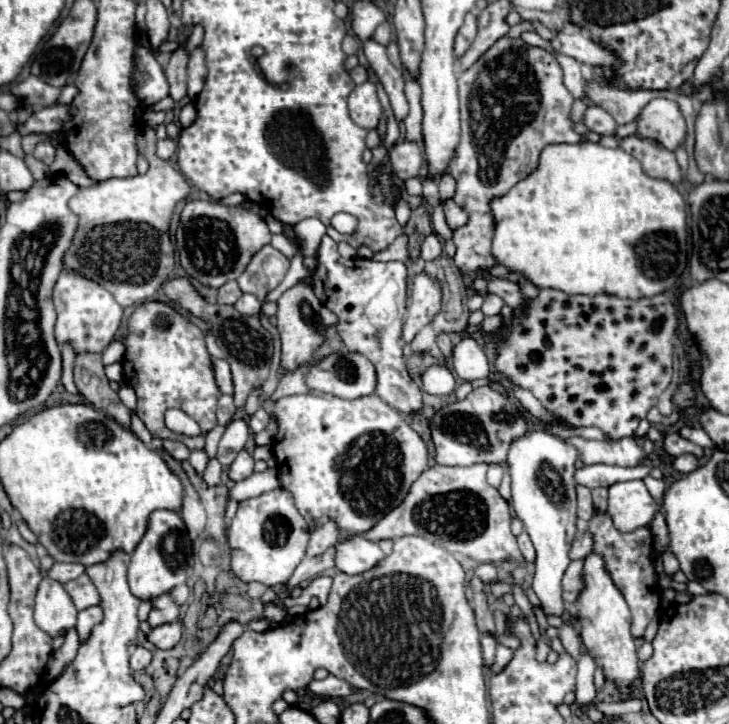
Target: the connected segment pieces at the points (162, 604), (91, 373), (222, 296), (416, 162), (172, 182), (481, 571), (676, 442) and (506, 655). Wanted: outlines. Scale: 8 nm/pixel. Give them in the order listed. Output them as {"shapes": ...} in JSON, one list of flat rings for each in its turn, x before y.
{"shapes":[[[162,594,162,598,153,600,153,608,147,619,151,628,178,620,180,620,180,604,170,594]],[[82,352,74,360,74,384,92,406,100,408,106,416,118,420,122,426,130,426,130,410,120,402,118,394,110,388,104,374,102,354]],[[230,280,218,288,218,302,220,304,234,304,240,296,242,296,242,290,236,280]],[[396,142,390,148,390,164,394,170,394,176,400,180,408,180,412,176,418,176,422,166,422,150,414,142]],[[146,126,138,134,138,150,148,150,150,170,144,176,136,174,134,178,110,178,90,188,80,188,80,192,70,198,68,206,78,216,78,230,72,238,72,246,64,252,62,260,64,270,100,284,102,288,112,292,112,296,122,308,146,302,168,280,174,268,174,248,168,236,168,226,176,204,190,192,190,184,186,182,186,178,174,166,170,166,170,162,160,160,156,156,154,128]],[[480,564,474,574,476,574,484,584,490,584,490,582,496,580,496,568,494,568,492,564]],[[672,432,664,438,664,452,670,456,682,456,682,454,694,454,696,458,704,456,702,446,686,440,684,436,680,436,678,432]],[[498,646,498,650,496,650,496,662,492,664,492,674,502,672,506,668,506,664,510,662,510,658,512,658,512,650,508,650,506,646]]]}

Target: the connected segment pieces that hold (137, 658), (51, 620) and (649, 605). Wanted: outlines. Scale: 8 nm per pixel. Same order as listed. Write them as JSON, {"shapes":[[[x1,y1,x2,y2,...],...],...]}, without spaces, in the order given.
{"shapes":[[[136,646,132,656,130,656,130,668,132,670,144,670,150,662,152,662,152,652,142,648,142,646]],[[44,576,36,592,34,620,48,636,58,638,76,626,76,608,60,582]],[[594,514,590,520,588,530,594,534,594,546,592,550,600,552,604,556,606,568,610,576,614,578,614,584,624,594,630,612,632,612,632,636,642,638,644,628,648,622,656,616,656,610,660,606,660,590,658,590,658,576,650,558,652,552,652,534,648,528,638,528,636,532,618,532,608,514]]]}

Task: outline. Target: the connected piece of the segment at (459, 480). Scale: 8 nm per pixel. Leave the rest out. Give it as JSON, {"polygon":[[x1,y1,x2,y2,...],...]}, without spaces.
{"polygon":[[472,464,464,468,432,466,420,474,412,484,408,496,396,506,374,530,366,532,364,538,382,540,398,538,402,534,424,536,434,544,440,544,448,552,464,554,476,562,500,562,506,560,506,552,518,548,516,538,510,532,510,504,500,492,486,480,488,464]]}

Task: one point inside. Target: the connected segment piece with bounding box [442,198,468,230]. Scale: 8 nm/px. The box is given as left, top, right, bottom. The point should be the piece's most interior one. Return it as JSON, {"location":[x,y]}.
{"location":[455,216]}

